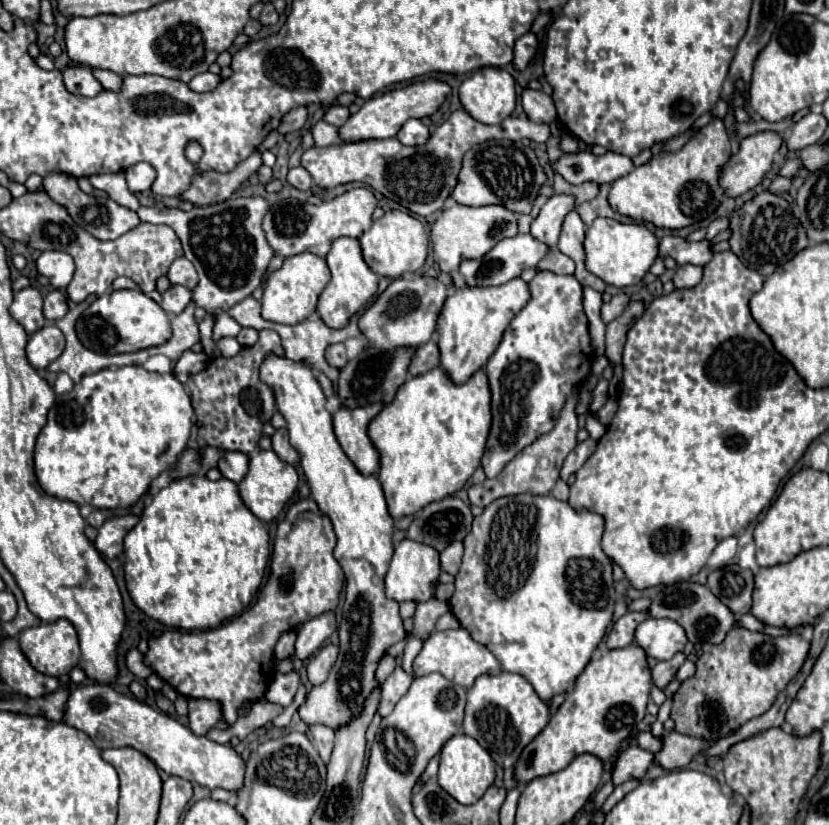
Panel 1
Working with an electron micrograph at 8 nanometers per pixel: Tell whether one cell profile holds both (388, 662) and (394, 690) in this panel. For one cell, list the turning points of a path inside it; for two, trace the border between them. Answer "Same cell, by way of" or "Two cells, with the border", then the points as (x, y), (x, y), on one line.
Two cells, with the border (378, 685), (383, 684), (383, 681), (385, 681), (385, 679), (387, 679), (387, 677), (389, 677), (391, 673), (393, 673), (396, 667), (397, 660)

